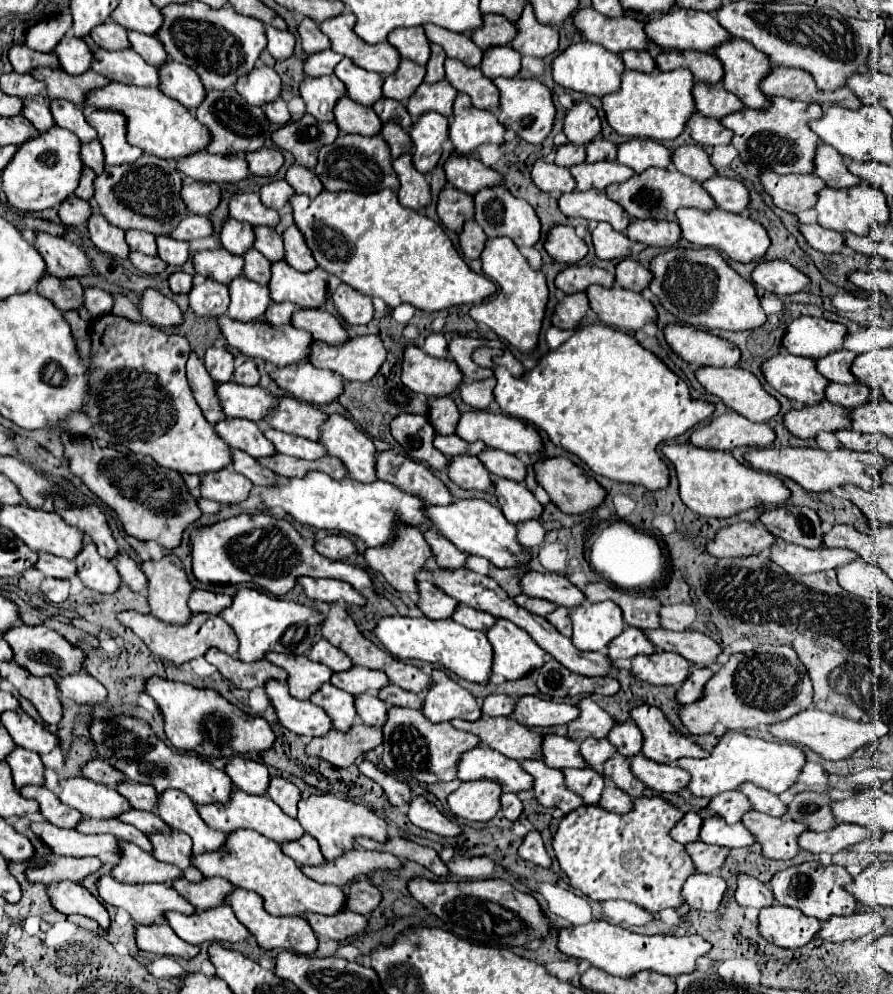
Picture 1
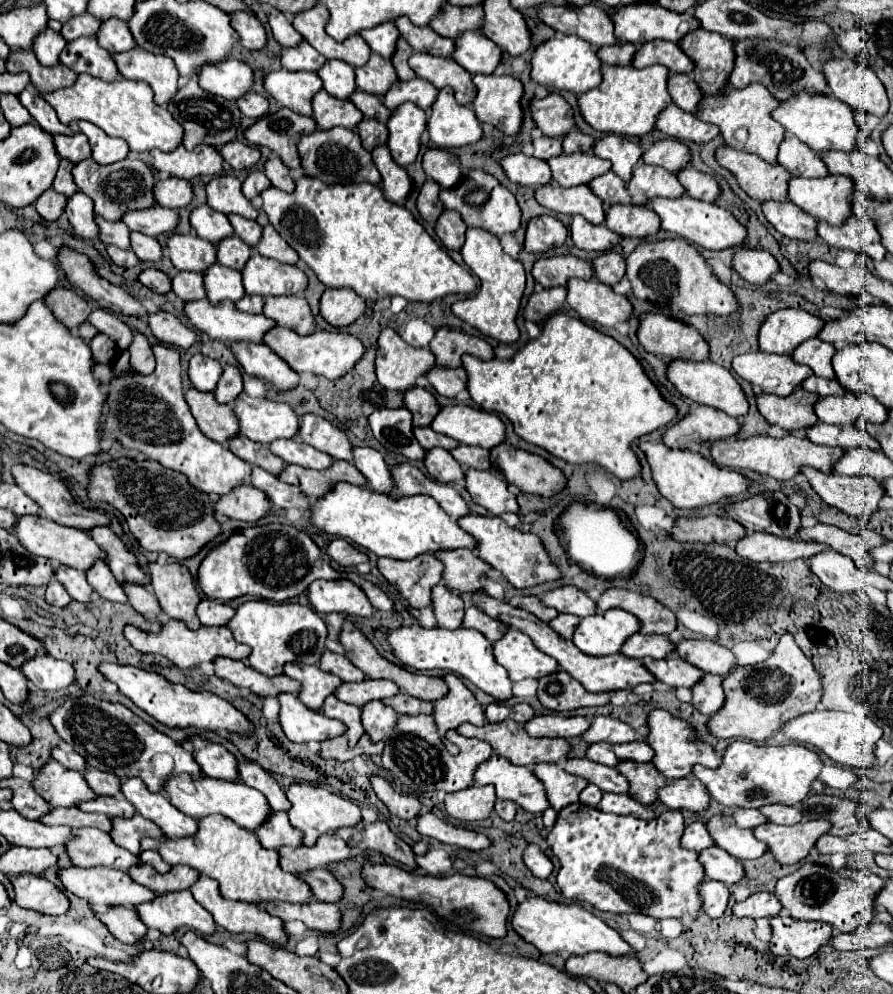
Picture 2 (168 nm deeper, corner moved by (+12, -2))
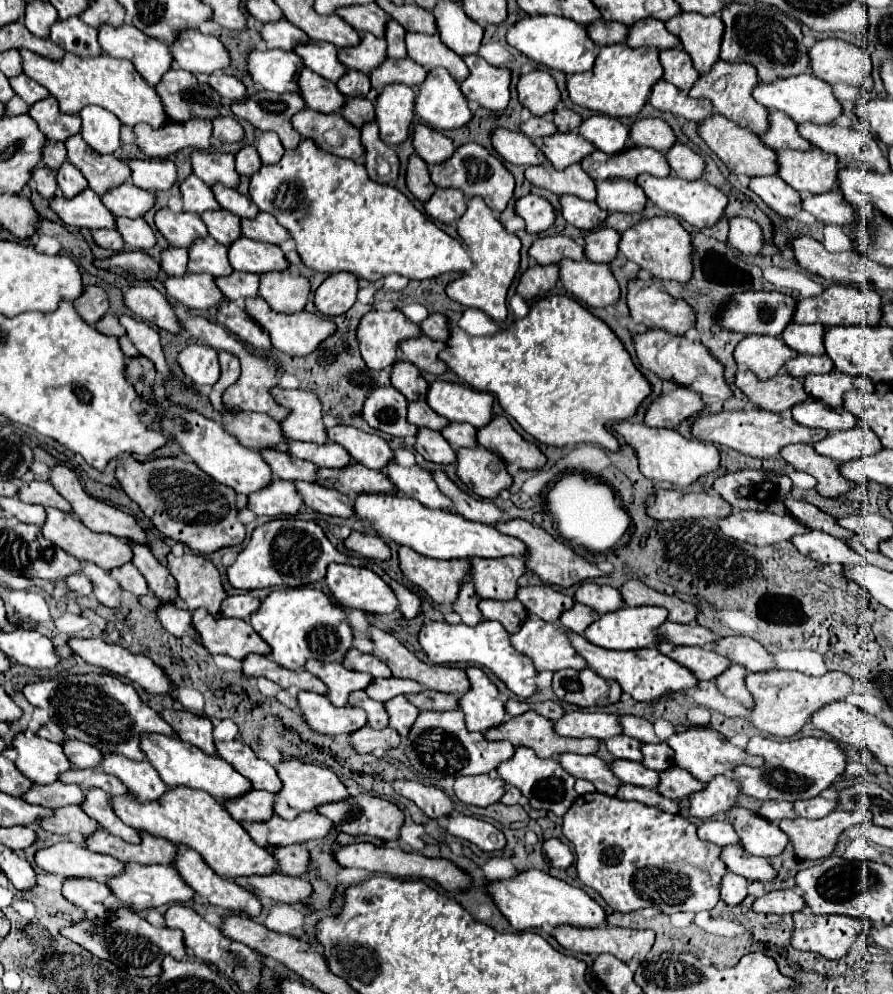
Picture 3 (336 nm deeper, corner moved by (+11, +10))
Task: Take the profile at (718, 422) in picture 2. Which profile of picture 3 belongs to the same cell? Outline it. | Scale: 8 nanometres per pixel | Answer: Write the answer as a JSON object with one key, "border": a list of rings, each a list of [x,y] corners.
{"border":[[[677,386],[671,392],[663,392],[647,408],[645,424],[655,428],[677,428],[677,424],[693,414],[697,414],[705,404],[699,400],[699,394]]]}

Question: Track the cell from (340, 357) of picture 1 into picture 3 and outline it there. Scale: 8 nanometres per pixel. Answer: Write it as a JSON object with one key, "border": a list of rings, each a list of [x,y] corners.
{"border":[[[257,296],[257,298],[247,298],[245,300],[245,310],[247,314],[269,332],[271,344],[273,348],[289,354],[289,356],[303,356],[303,354],[311,354],[321,340],[325,340],[329,334],[333,334],[333,322],[327,316],[321,314],[311,314],[307,310],[295,312],[295,314],[281,314],[269,308],[269,304]]]}

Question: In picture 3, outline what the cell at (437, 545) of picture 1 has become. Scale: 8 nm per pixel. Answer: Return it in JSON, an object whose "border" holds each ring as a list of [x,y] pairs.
{"border":[[[473,558],[471,566],[473,566],[471,582],[477,588],[477,594],[481,594],[481,598],[491,600],[513,600],[519,590],[519,578],[527,572],[525,562],[521,558],[499,558],[497,562],[489,562],[487,558]]]}

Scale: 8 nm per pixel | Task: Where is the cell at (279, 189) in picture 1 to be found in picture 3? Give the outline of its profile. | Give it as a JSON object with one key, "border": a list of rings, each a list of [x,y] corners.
{"border":[[[245,146],[235,154],[235,168],[239,174],[253,174],[253,170],[257,170],[257,166],[261,164],[261,160],[257,158],[257,150],[255,146]]]}

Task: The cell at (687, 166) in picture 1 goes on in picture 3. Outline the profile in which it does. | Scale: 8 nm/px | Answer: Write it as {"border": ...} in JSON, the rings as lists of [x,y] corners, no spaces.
{"border":[[[641,118],[631,126],[629,140],[633,146],[649,146],[665,152],[669,146],[673,146],[675,134],[671,126],[661,118]]]}

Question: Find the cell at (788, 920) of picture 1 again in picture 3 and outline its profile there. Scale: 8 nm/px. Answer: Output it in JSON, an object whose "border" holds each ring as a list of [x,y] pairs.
{"border":[[[803,910],[801,914],[793,914],[795,922],[795,932],[793,932],[793,946],[797,950],[809,950],[815,954],[821,954],[829,960],[839,960],[845,958],[851,944],[861,940],[863,934],[871,928],[871,922],[867,918],[845,918],[845,916],[819,916]]]}

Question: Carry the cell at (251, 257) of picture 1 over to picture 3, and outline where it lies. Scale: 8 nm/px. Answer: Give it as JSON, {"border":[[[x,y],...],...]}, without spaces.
{"border":[[[205,210],[201,214],[201,220],[205,222],[209,236],[213,236],[223,246],[229,246],[229,242],[235,242],[241,236],[241,224],[239,216],[229,214],[229,210]]]}

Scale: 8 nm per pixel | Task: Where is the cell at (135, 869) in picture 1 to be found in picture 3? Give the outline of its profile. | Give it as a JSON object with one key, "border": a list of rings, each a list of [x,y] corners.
{"border":[[[63,806],[53,812],[53,816],[39,818],[39,826],[47,832],[53,834],[69,834],[69,832],[79,832],[81,836],[91,834],[97,830],[97,822],[93,822],[79,806]]]}

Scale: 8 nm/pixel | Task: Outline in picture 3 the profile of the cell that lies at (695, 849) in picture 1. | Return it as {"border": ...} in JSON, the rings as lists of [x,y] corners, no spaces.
{"border":[[[725,846],[721,852],[721,858],[733,874],[739,874],[747,880],[771,882],[777,878],[777,870],[769,864],[767,858],[751,856],[741,846]]]}

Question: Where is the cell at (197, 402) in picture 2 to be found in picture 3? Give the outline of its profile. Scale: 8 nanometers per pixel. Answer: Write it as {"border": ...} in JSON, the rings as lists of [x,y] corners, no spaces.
{"border":[[[227,408],[221,412],[223,416],[223,426],[229,430],[235,438],[239,438],[241,444],[253,448],[253,450],[263,450],[263,448],[273,448],[277,452],[289,454],[289,440],[281,432],[281,424],[267,414],[257,414],[257,412],[239,412],[233,414]]]}

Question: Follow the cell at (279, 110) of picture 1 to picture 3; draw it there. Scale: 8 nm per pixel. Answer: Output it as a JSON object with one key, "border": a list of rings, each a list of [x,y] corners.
{"border":[[[221,72],[211,74],[211,76],[207,78],[207,84],[209,84],[213,90],[217,90],[221,96],[225,96],[225,98],[229,98],[229,100],[233,100],[233,102],[243,100],[245,94],[247,94],[247,90],[245,90],[245,86],[243,86],[241,80],[233,78],[233,76],[225,76],[225,74],[221,74]]]}

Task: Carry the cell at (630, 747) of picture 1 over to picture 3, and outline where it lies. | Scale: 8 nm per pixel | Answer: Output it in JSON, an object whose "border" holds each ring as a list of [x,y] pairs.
{"border":[[[643,744],[643,754],[645,754],[645,760],[643,764],[651,770],[657,770],[657,772],[663,772],[667,770],[669,766],[673,766],[673,750],[669,744],[659,744],[659,746],[649,746],[649,744]]]}

